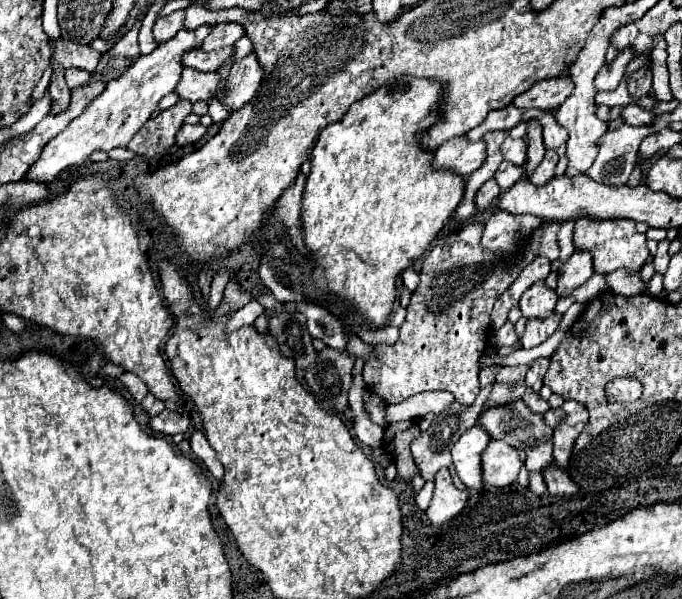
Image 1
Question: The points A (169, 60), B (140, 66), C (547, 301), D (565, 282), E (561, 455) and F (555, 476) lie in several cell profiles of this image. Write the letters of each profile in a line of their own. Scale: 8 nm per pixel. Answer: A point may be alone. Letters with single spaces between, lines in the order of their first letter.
A B
C
D
E
F

